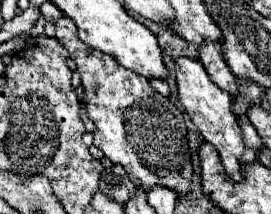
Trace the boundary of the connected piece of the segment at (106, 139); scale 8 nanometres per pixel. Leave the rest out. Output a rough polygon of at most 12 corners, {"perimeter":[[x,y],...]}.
{"perimeter":[[56,38],[82,76],[94,146],[134,186],[186,196],[184,114],[150,82]]}

